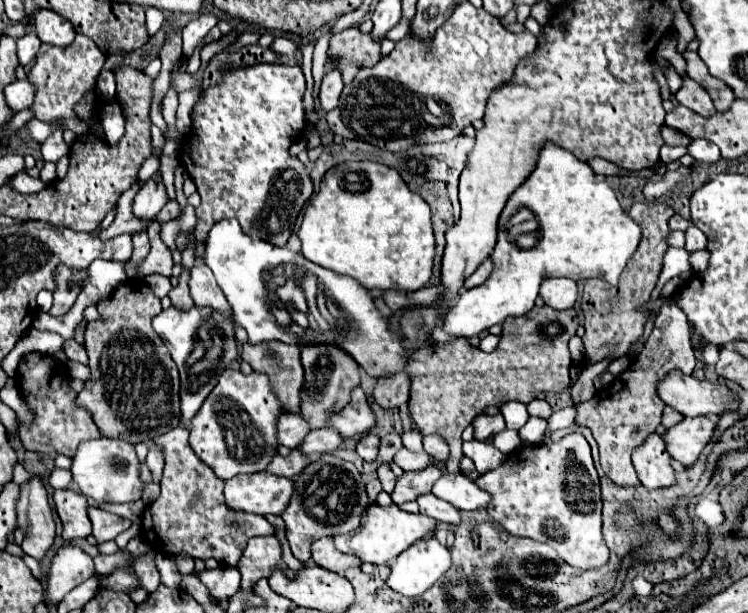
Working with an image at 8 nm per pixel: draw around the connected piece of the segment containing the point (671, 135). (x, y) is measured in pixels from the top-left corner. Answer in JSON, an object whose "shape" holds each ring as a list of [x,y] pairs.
{"shape":[[[663,126],[661,136],[663,136],[665,144],[669,144],[669,146],[689,146],[691,144],[691,138],[687,138],[685,134],[681,134],[679,130],[669,128],[669,126]]]}

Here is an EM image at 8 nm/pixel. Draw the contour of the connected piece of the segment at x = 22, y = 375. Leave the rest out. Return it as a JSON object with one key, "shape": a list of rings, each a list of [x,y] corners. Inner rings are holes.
{"shape":[[[31,352],[19,360],[17,386],[21,390],[21,396],[27,404],[27,408],[35,416],[29,426],[19,422],[19,438],[25,446],[25,450],[57,452],[57,454],[65,454],[65,456],[73,458],[77,446],[83,440],[101,438],[91,414],[83,406],[77,406],[77,402],[75,402],[77,392],[71,390],[67,382],[69,382],[67,364],[65,364],[65,376],[63,376],[63,364],[59,360],[55,360],[53,356]]]}

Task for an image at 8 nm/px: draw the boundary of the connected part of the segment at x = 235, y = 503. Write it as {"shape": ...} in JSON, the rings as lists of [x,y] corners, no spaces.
{"shape":[[[271,472],[235,476],[225,482],[225,500],[229,508],[251,514],[281,516],[295,492],[293,480]]]}

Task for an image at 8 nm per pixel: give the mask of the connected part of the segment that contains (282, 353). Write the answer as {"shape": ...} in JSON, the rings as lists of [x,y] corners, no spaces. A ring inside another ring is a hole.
{"shape":[[[263,342],[257,346],[245,344],[243,346],[243,360],[249,362],[255,372],[267,372],[267,376],[271,376],[275,394],[283,400],[285,408],[291,408],[291,412],[299,412],[299,388],[303,386],[303,366],[299,360],[299,352],[301,352],[299,346],[277,344],[277,342]]]}

